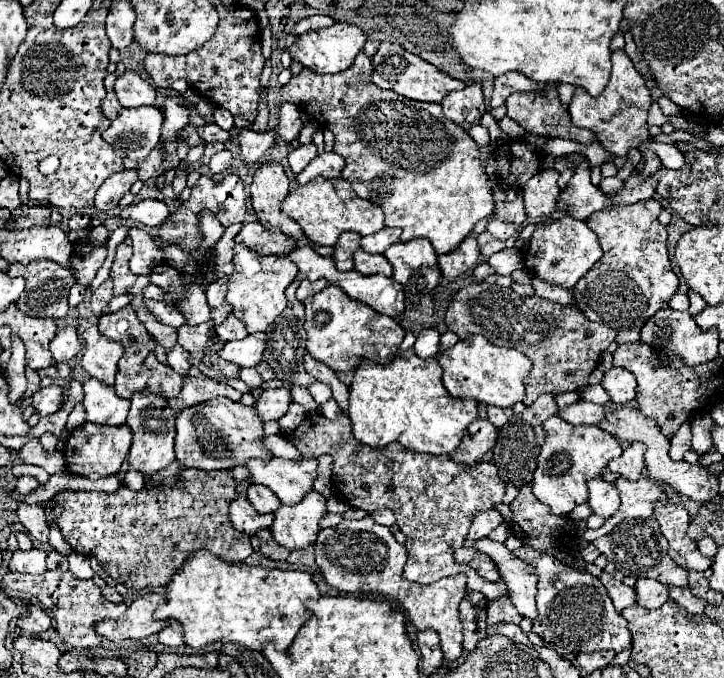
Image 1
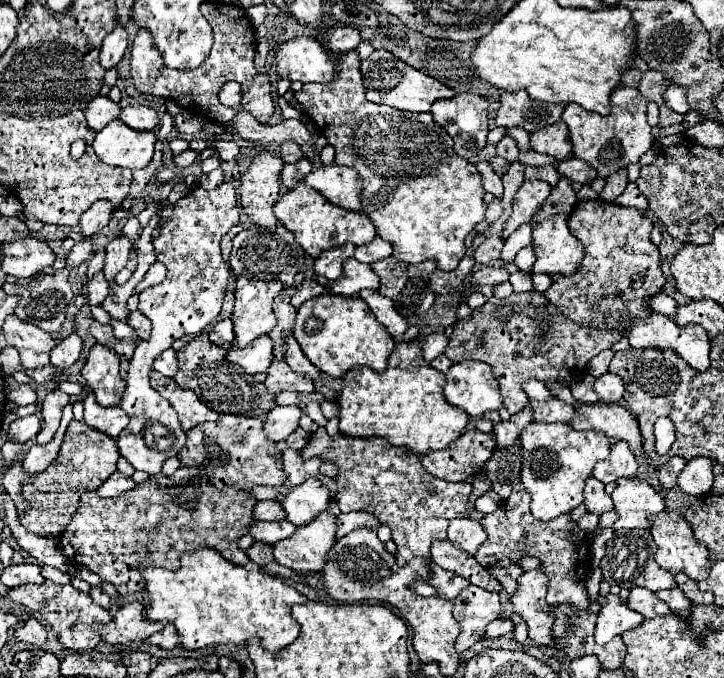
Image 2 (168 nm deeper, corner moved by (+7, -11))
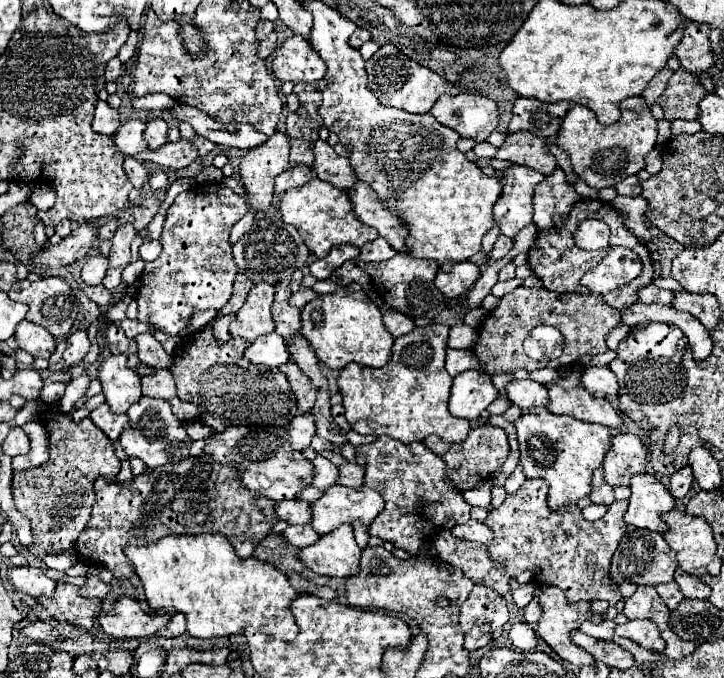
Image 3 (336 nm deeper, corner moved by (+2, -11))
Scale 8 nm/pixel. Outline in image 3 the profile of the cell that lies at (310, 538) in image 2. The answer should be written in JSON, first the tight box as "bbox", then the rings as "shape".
{"bbox":[298,524,360,578],"shape":[[[342,524],[342,528],[320,536],[310,548],[298,550],[298,558],[316,574],[346,578],[358,570],[360,548],[354,540],[352,526]]]}

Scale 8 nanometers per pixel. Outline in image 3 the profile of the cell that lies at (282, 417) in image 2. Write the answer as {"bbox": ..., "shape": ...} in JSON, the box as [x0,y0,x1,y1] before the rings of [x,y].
{"bbox":[286,412,316,450],"shape":[[[310,412],[298,414],[294,420],[290,420],[290,424],[286,426],[286,432],[290,436],[290,444],[296,450],[304,450],[306,446],[310,446],[310,440],[312,440],[312,436],[316,432],[314,416]]]}

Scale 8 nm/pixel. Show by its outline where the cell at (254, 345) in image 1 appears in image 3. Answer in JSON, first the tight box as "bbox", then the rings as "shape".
{"bbox":[244,332,290,368],"shape":[[[276,332],[256,338],[256,340],[246,348],[244,356],[246,356],[246,360],[250,360],[252,364],[258,364],[258,366],[264,364],[264,366],[268,366],[268,368],[278,368],[280,364],[284,364],[284,362],[290,360],[286,342],[284,342],[284,338],[278,336]]]}

